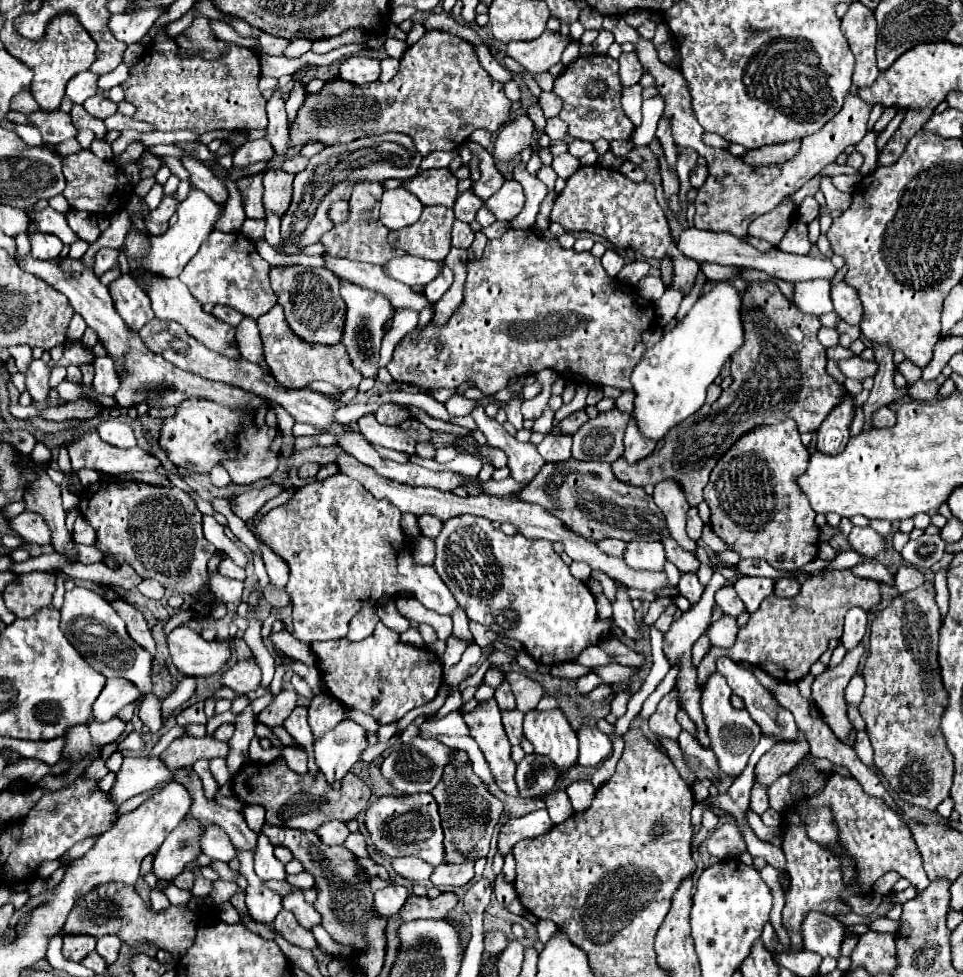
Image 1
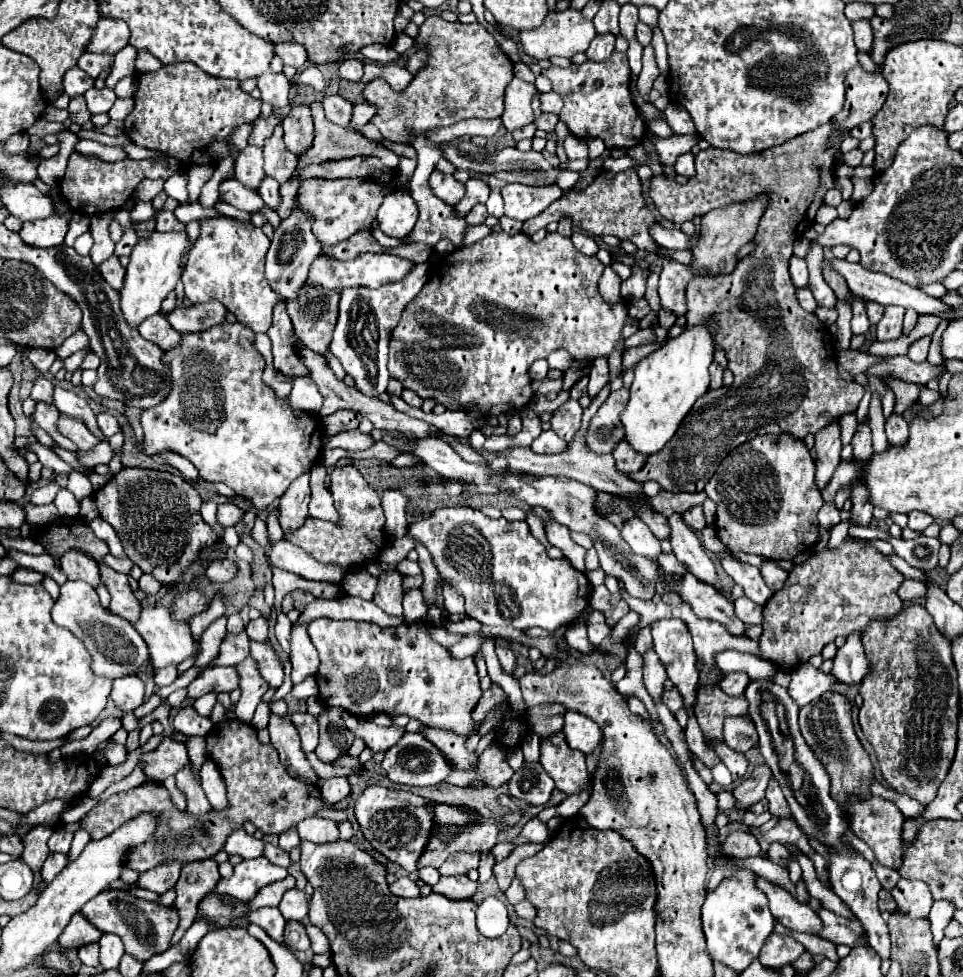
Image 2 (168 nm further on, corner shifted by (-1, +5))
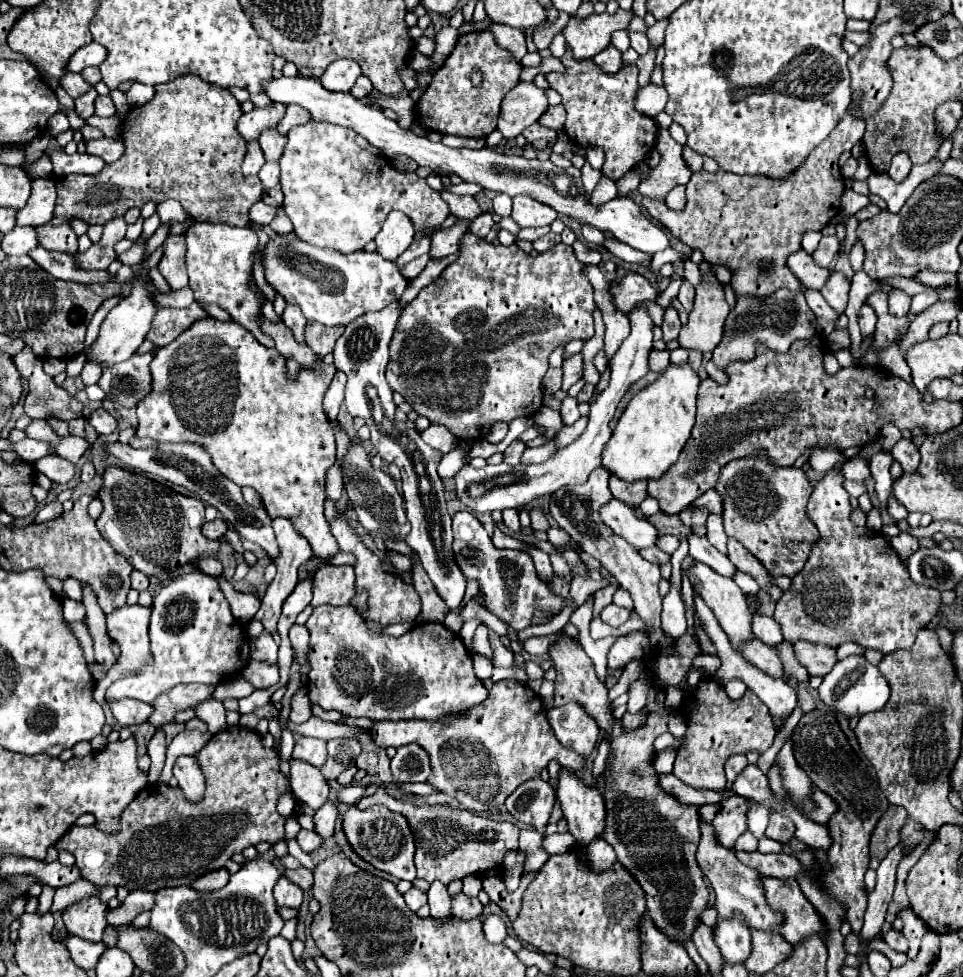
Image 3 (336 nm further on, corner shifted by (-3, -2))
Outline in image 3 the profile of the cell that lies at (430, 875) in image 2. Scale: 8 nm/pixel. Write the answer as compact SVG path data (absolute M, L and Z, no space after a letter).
M434 881L428 889L428 905L430 905L430 915L432 919L440 921L440 923L448 923L454 915L452 915L452 897L446 889L444 883Z

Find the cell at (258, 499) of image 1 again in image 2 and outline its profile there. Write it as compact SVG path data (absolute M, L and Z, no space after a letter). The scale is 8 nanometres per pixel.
M224 502L218 506L218 522L222 526L234 526L244 516L244 510L234 502Z

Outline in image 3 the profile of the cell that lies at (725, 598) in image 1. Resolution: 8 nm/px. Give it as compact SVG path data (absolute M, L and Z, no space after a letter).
M754 613L754 619L752 619L752 627L754 627L754 635L766 643L766 645L778 645L784 641L782 637L782 631L780 631L780 625L772 619L772 617L764 617L760 613Z

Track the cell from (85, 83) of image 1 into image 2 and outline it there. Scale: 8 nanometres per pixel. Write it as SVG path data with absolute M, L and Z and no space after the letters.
M78 66L70 68L66 74L64 74L64 92L68 96L78 96L78 94L70 94L70 92L86 92L94 88L94 78L88 76L84 70L80 70Z

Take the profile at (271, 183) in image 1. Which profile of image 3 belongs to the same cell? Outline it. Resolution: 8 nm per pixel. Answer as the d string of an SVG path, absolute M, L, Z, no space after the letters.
M264 129L258 137L258 143L264 151L266 159L280 159L282 151L284 151L284 143L286 143L286 135L280 135L276 129Z

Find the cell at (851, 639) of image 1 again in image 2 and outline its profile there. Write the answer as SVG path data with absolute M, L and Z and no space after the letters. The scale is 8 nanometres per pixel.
M852 632L846 638L846 644L842 648L838 648L832 674L836 676L838 682L852 686L852 684L860 684L864 680L864 676L870 672L868 668L870 666L868 666L868 660L864 656L860 632Z

